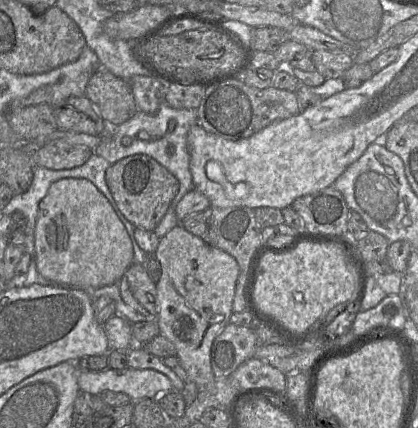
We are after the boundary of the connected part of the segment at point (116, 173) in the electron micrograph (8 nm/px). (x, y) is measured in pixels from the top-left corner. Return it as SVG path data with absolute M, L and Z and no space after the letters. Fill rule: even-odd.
M135 154L112 164L106 170L107 185L122 214L136 228L154 231L177 195L180 183L164 166L145 154Z

